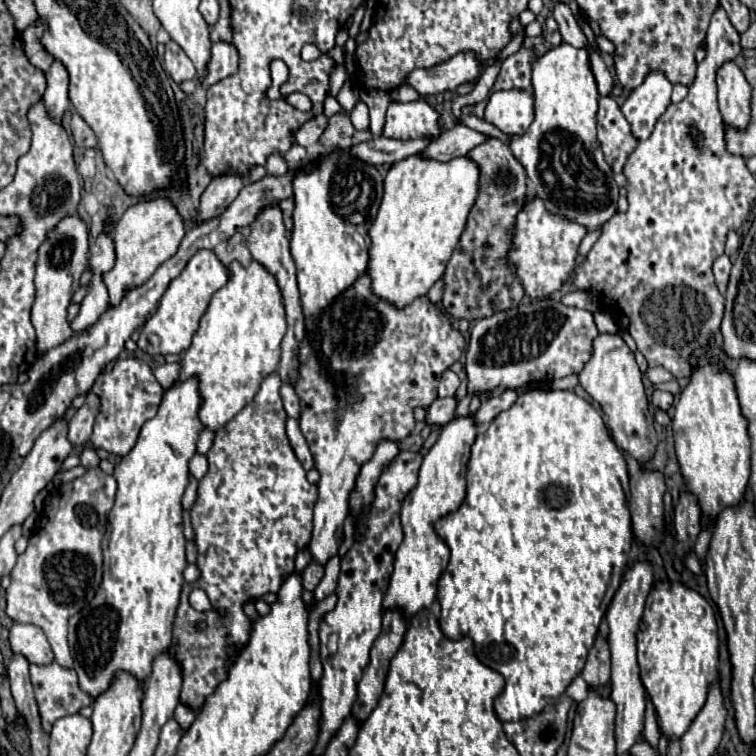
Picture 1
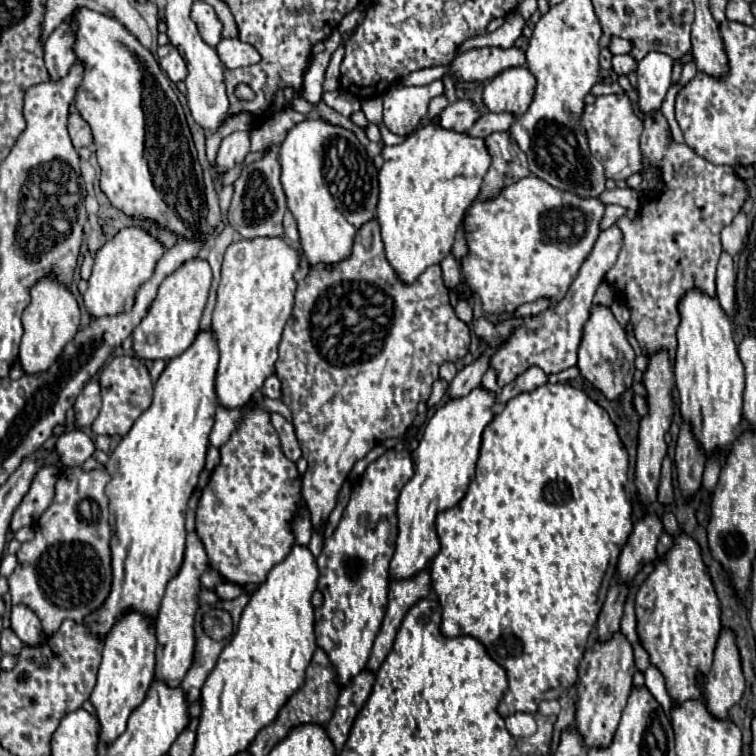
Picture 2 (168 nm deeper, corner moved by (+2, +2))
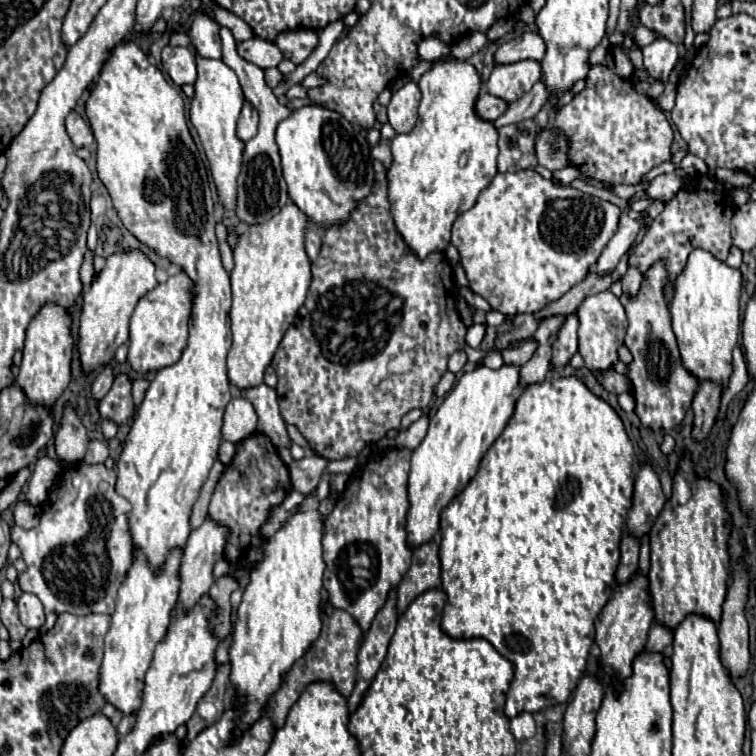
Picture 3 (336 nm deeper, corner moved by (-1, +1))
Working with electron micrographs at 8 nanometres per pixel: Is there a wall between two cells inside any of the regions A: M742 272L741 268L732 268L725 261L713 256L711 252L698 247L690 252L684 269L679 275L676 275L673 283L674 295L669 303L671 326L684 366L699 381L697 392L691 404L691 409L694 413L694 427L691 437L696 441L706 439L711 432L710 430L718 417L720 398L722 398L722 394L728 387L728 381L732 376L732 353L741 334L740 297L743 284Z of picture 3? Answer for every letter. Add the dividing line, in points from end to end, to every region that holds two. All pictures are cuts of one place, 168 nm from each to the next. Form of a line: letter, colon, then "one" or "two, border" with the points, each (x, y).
A: two, border (699, 381), (713, 379), (725, 388)

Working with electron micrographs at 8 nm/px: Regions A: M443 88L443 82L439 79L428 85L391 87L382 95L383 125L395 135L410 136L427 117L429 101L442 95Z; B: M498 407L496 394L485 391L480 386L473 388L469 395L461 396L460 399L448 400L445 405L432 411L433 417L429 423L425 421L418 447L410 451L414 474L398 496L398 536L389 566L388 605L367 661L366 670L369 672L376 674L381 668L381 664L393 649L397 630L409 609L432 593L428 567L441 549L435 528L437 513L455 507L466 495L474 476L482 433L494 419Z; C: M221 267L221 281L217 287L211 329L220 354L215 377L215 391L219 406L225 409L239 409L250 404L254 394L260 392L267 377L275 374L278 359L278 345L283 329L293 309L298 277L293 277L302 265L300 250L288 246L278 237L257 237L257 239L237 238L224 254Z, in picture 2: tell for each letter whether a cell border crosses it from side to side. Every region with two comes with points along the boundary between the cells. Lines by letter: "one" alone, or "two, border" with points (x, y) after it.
A: one
B: two, border (427, 569), (425, 568), (409, 578), (390, 582)
C: one

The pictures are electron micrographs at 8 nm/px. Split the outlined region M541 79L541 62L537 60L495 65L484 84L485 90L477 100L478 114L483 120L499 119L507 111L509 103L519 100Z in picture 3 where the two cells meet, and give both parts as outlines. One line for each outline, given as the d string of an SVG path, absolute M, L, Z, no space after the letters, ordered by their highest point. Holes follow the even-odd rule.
M520 60L512 64L495 65L484 88L489 94L511 103L524 96L541 79L541 62Z
M484 90L477 100L477 112L483 120L495 121L499 119L499 116L505 114L509 107L509 103L506 100L500 99L500 97L489 94L487 90Z

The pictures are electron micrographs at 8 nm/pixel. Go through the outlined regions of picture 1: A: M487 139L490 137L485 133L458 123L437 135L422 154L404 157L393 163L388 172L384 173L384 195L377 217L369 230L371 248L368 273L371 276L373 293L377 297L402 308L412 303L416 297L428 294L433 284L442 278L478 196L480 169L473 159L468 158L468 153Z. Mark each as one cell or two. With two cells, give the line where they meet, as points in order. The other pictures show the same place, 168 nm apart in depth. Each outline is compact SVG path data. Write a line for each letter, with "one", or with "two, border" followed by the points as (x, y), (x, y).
A: two, border (422, 154), (444, 161), (454, 156), (467, 156)

